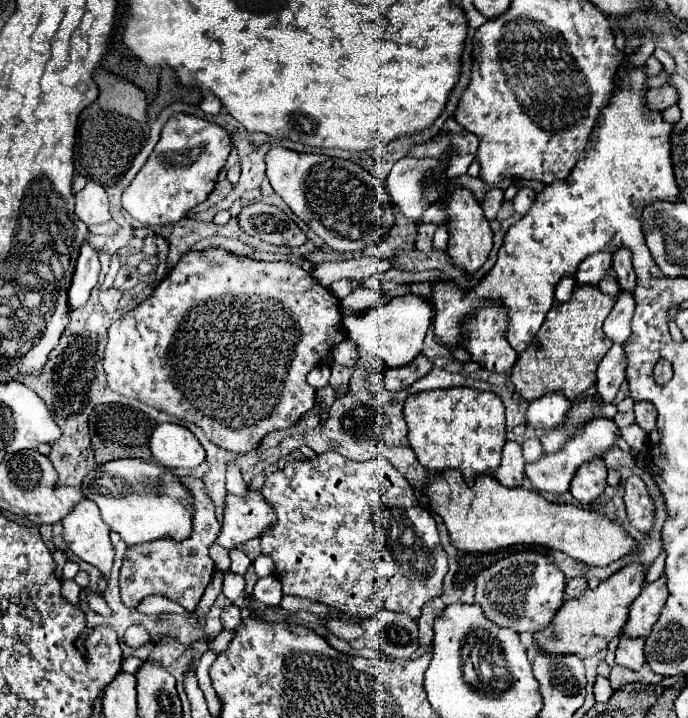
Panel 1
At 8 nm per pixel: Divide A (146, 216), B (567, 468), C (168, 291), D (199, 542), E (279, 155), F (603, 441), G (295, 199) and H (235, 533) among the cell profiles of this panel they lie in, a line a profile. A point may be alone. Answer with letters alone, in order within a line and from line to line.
A
B F
C
D
E G
H

